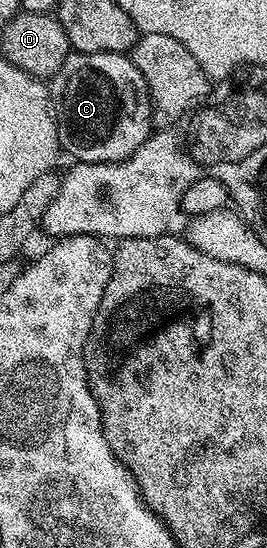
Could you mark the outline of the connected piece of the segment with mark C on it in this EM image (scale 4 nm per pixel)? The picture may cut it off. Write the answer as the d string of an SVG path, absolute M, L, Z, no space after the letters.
M70 52L69 58L63 63L63 67L59 67L59 71L51 79L51 105L55 110L57 119L57 134L61 140L62 150L66 154L73 156L74 162L80 163L111 163L112 161L122 161L124 157L129 157L137 150L141 144L146 141L154 128L153 109L149 105L149 92L147 91L147 83L143 79L143 75L139 71L139 67L135 67L135 63L131 58L123 53L79 53Z

